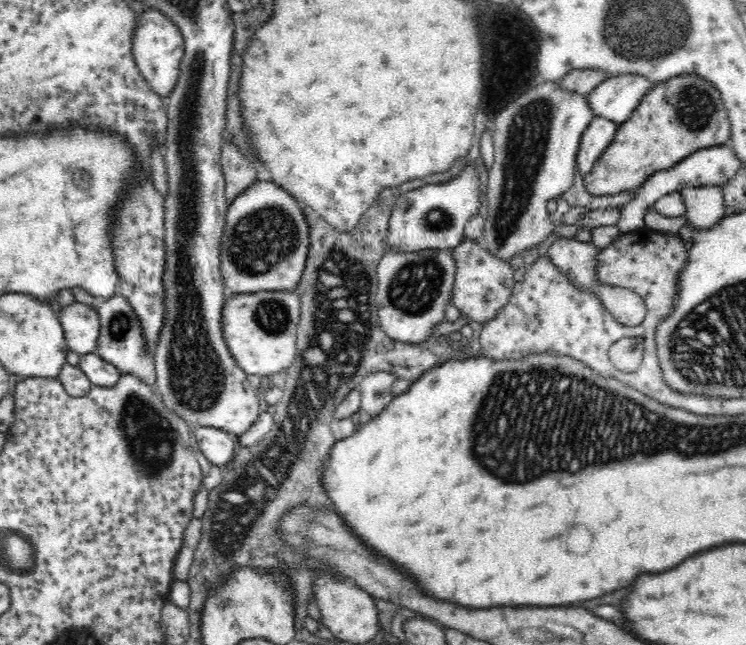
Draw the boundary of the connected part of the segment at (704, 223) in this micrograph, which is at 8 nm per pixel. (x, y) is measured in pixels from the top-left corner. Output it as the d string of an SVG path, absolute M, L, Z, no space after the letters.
M682 186L687 212L679 236L688 240L694 232L711 229L726 218L722 188L716 186Z

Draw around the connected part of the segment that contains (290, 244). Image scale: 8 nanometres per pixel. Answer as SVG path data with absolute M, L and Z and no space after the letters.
M256 181L254 186L244 190L226 212L226 226L222 232L220 272L224 290L228 294L257 293L260 291L296 290L306 268L309 247L309 226L299 202L278 185L268 181Z

